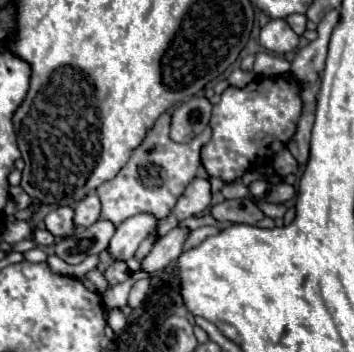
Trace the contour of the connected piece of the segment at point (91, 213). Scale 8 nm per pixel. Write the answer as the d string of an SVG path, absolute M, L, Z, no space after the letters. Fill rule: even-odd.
M88 193L74 207L74 225L90 227L100 217L100 199L96 193Z

